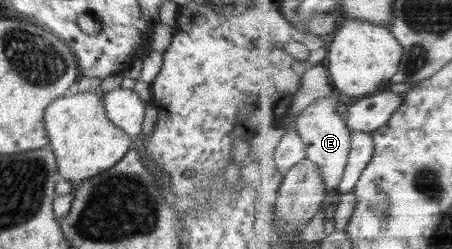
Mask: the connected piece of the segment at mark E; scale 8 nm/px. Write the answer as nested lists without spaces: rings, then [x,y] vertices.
[[[337,98],[319,99],[301,111],[298,117],[298,131],[306,142],[308,158],[320,165],[329,191],[340,188],[352,153],[352,130],[345,115],[337,110],[337,106]]]

